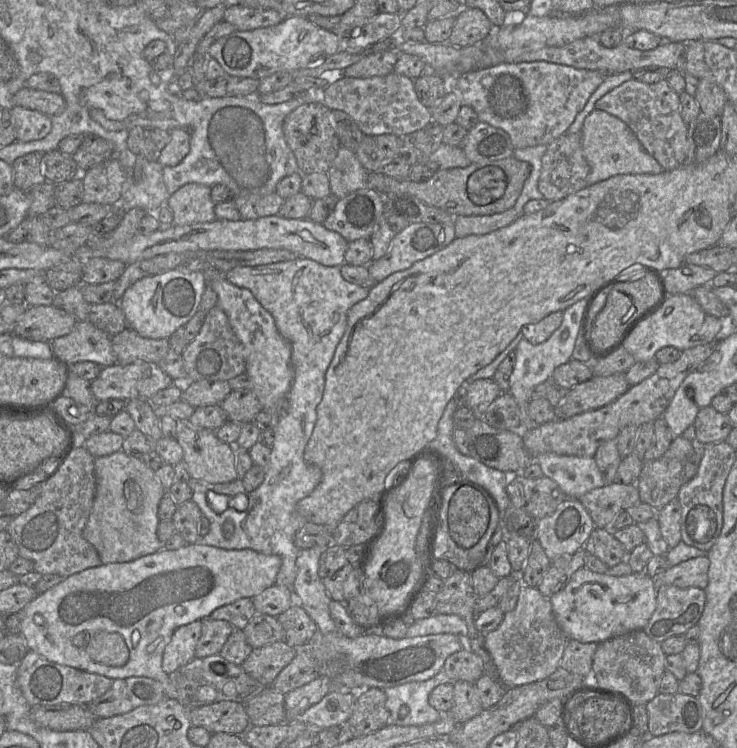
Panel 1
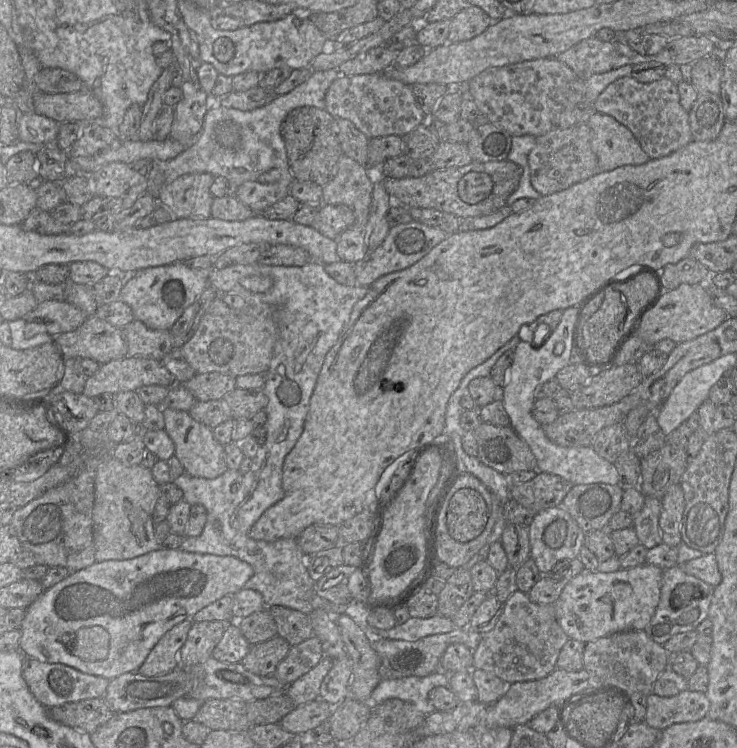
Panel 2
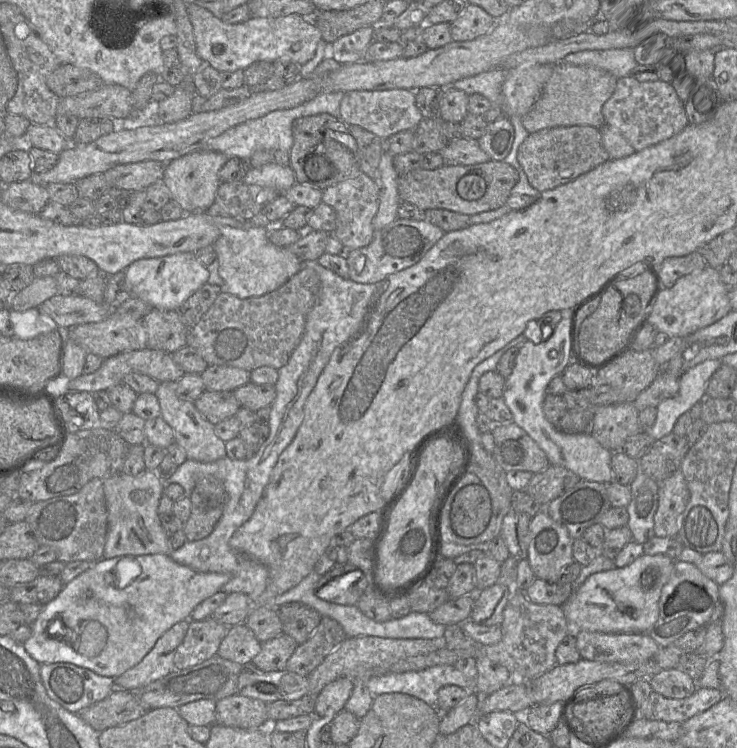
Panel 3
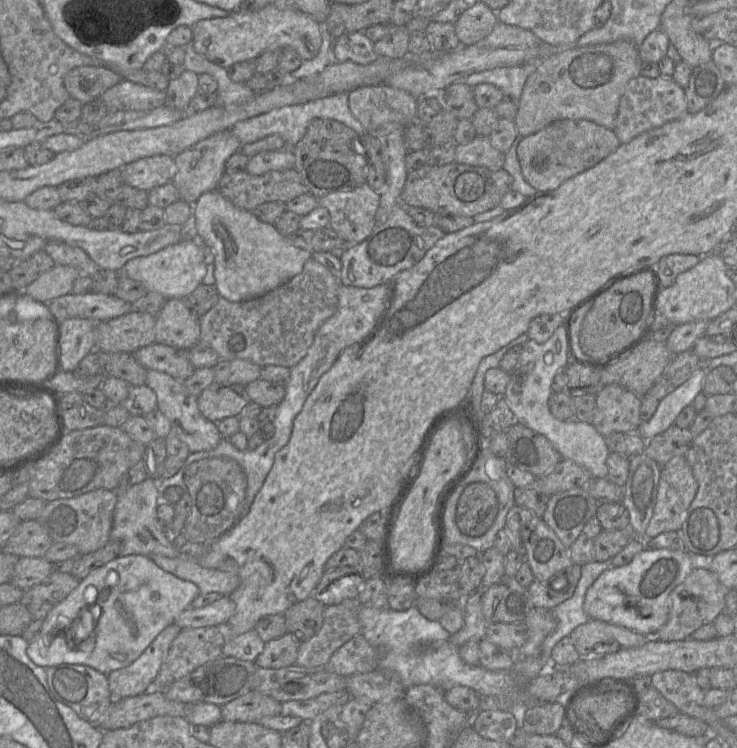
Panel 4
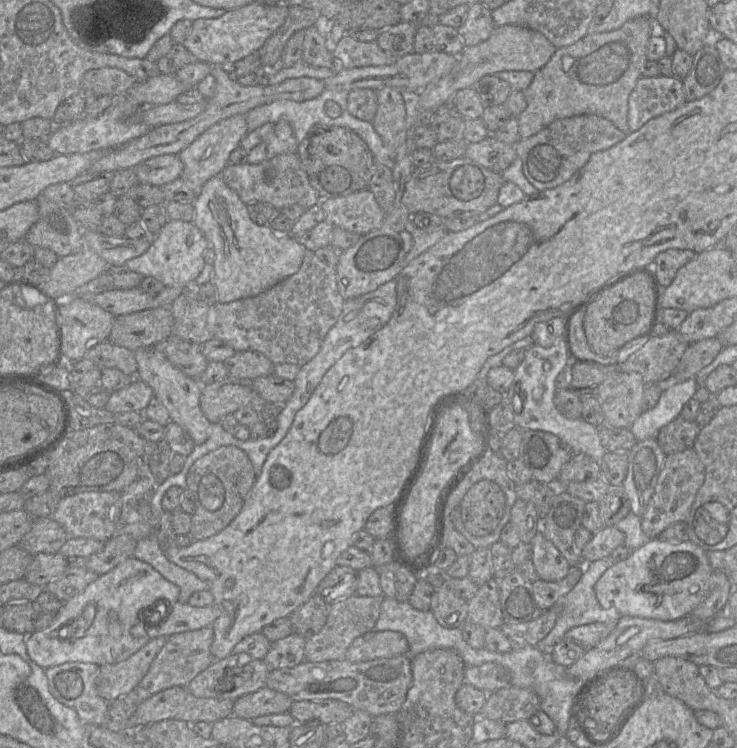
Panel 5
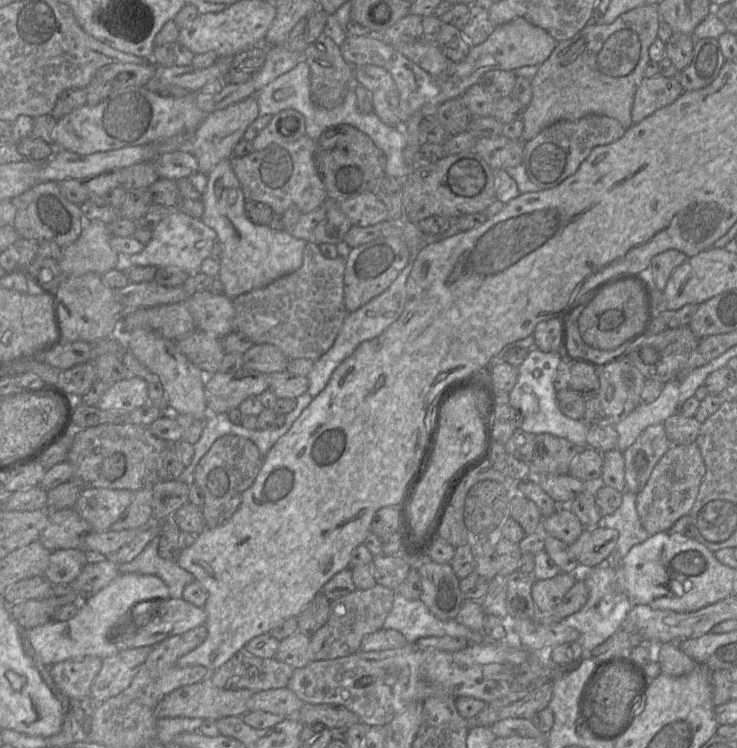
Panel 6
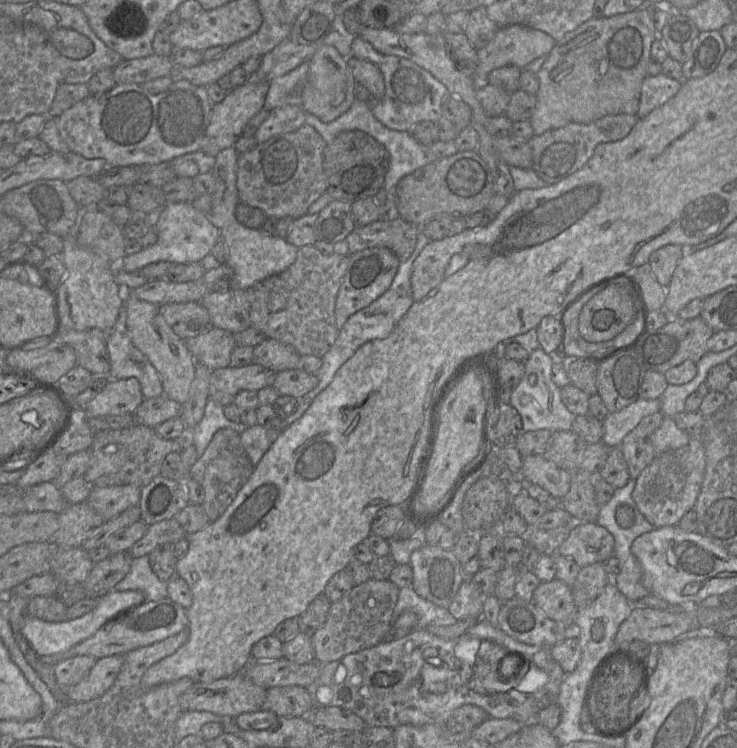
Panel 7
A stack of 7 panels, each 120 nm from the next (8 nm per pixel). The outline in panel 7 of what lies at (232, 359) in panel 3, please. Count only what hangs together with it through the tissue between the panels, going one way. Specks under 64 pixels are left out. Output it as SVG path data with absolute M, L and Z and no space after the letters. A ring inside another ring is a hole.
M314 245L298 249L295 262L285 271L246 289L251 327L291 345L300 356L322 358L334 344L339 330L335 324L336 297L348 267L348 256L323 255Z

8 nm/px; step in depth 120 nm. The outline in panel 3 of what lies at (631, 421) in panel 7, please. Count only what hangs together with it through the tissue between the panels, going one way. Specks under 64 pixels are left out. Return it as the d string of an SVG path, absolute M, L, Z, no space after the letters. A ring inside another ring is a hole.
M707 360L686 371L679 378L678 392L657 406L654 424L647 432L654 440L672 433L677 419L706 397L706 386L721 360Z

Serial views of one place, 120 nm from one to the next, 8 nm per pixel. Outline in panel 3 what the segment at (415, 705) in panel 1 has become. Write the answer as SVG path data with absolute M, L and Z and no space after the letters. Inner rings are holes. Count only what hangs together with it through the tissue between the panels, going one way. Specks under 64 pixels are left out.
M437 665L419 671L374 675L370 677L367 683L367 687L373 696L384 693L405 693L434 707L437 705L439 689L447 685L456 685L470 692L475 691L475 680L467 678L453 665Z

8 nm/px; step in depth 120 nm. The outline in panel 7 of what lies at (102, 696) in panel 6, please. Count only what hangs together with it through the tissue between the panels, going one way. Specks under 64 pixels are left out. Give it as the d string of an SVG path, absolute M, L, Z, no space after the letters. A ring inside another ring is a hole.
M123 655L96 660L90 673L76 685L65 689L68 702L84 703L102 696L114 683L123 665Z

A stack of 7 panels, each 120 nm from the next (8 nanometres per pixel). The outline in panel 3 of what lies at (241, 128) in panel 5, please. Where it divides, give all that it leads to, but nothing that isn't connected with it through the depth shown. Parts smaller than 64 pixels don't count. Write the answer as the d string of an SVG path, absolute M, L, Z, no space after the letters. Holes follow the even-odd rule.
M198 150L165 165L162 183L167 187L171 200L185 213L205 212L212 207L220 185L218 173L229 158L220 152Z

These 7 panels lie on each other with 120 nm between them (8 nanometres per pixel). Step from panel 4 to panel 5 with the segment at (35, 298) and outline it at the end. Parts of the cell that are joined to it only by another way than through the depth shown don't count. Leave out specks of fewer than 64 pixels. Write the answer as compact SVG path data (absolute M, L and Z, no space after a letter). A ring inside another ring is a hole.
M84 248L81 252L59 257L55 265L50 269L47 280L36 286L34 290L44 299L60 302L78 294L79 289L89 281L103 273L109 265L95 252Z

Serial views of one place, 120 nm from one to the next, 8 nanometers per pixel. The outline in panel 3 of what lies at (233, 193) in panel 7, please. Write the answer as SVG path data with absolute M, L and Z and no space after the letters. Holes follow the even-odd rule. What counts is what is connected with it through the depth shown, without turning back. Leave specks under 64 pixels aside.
M245 223L242 228L229 225L218 225L218 228L220 235L212 247L224 282L223 291L231 295L240 299L263 296L281 287L303 267L295 254L269 241L269 229L265 226Z

